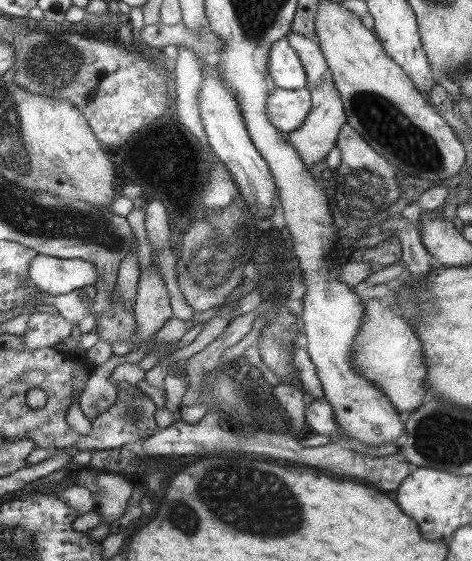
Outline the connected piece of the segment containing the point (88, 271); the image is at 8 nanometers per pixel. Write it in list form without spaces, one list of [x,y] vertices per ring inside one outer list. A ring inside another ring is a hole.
[[[39,254],[31,260],[31,277],[41,291],[59,296],[99,282],[99,267],[85,259],[63,259]]]

